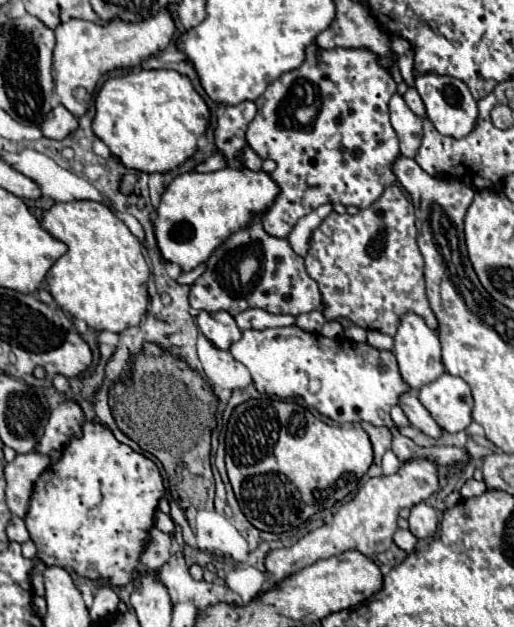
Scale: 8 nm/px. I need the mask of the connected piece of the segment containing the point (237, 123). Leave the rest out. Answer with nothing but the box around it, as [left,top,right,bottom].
[214,101,254,167]

